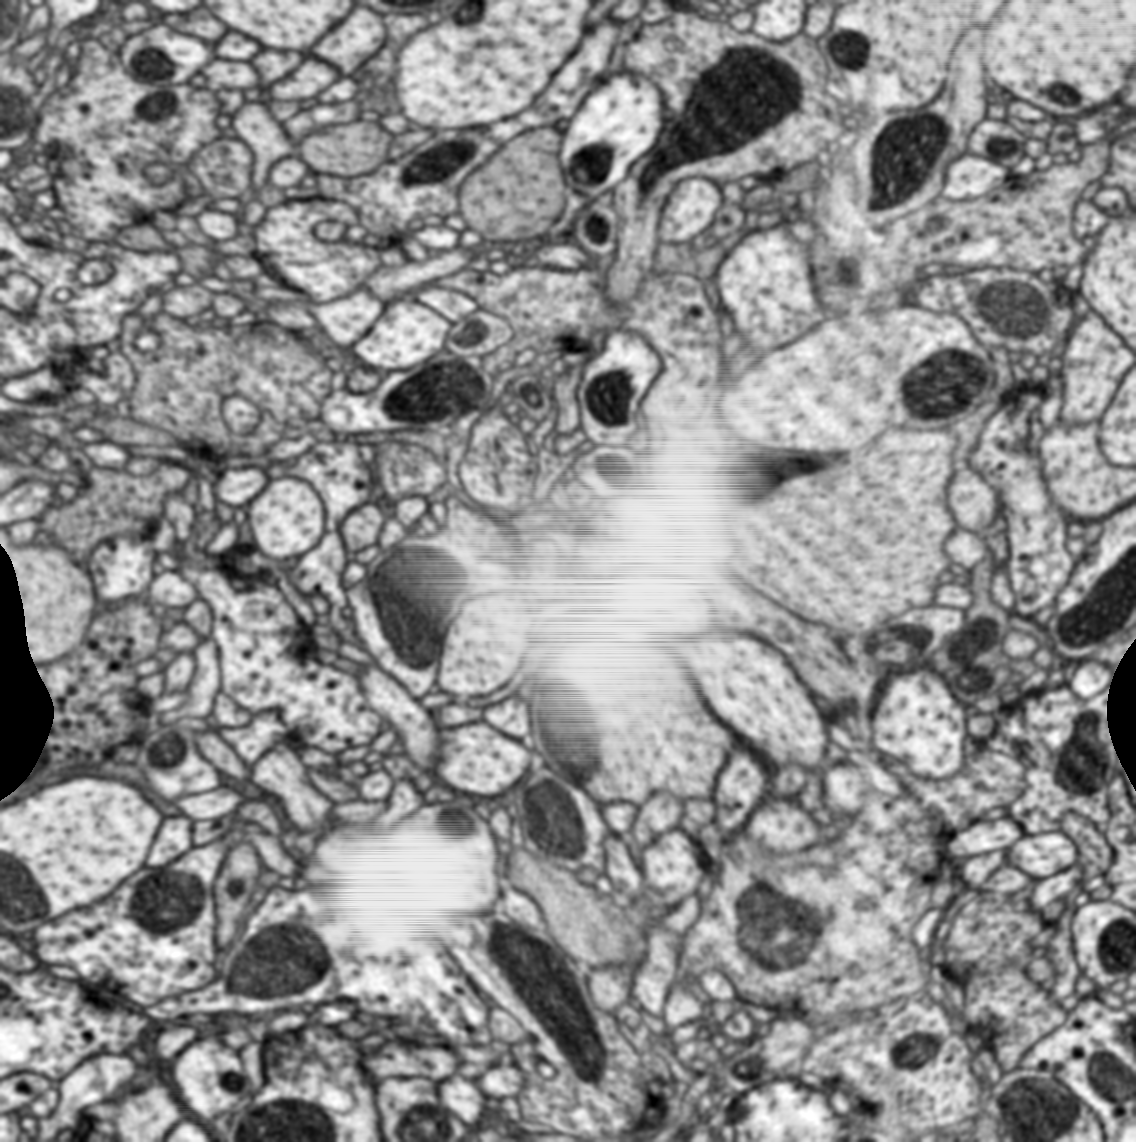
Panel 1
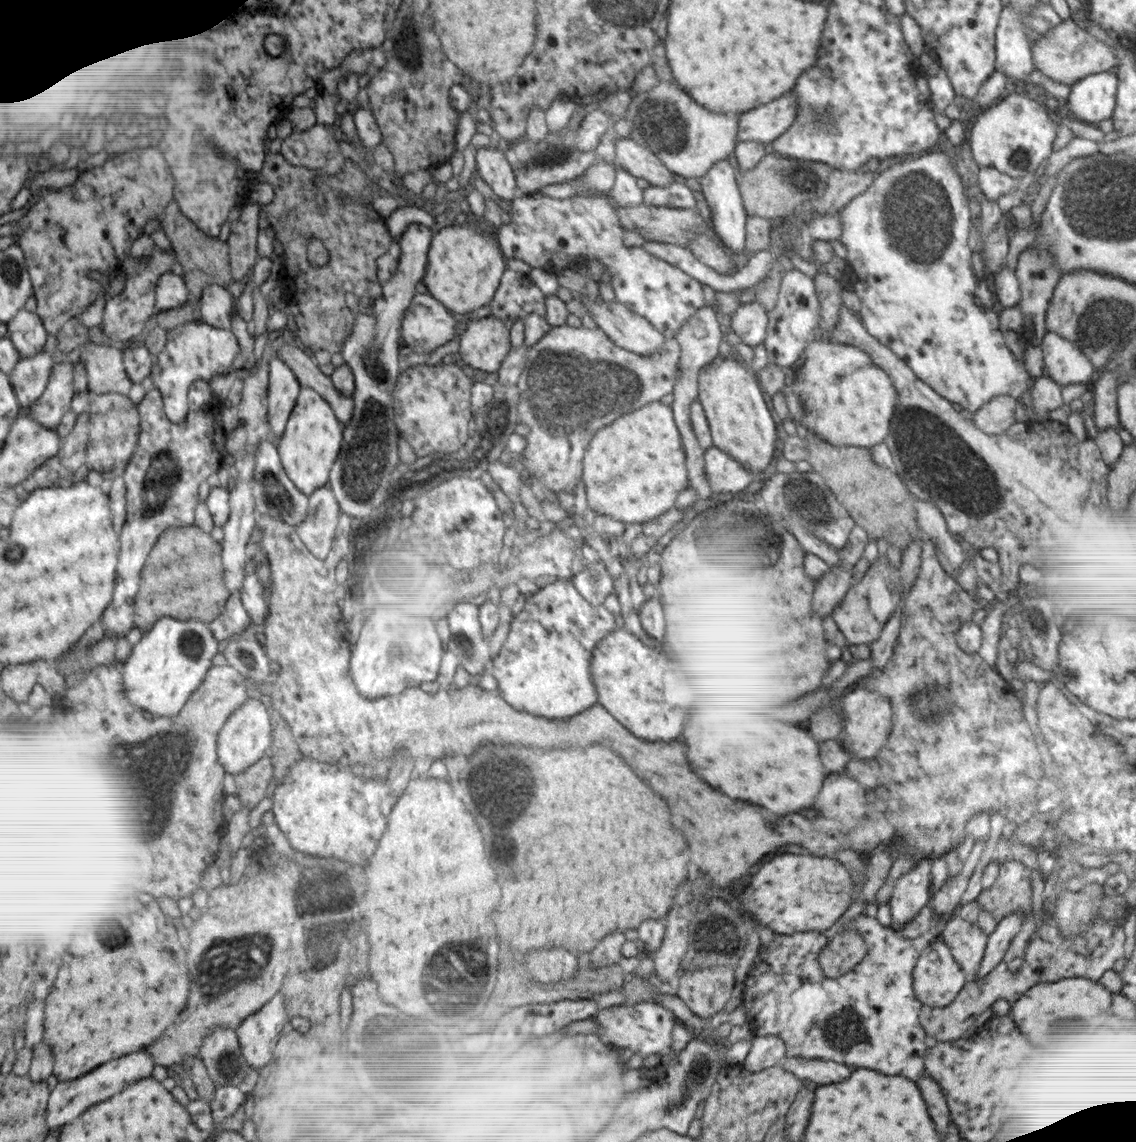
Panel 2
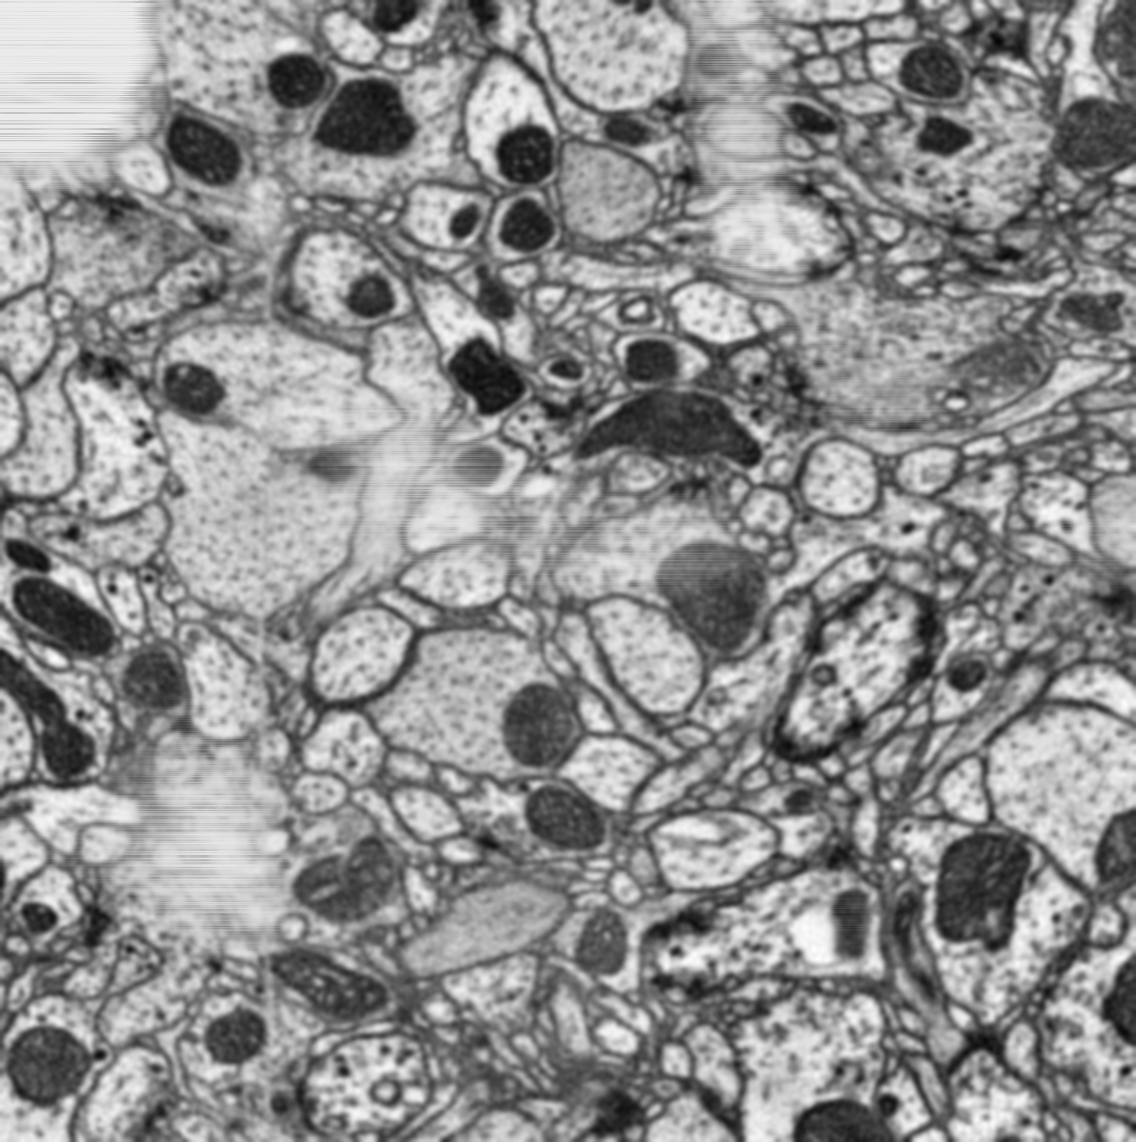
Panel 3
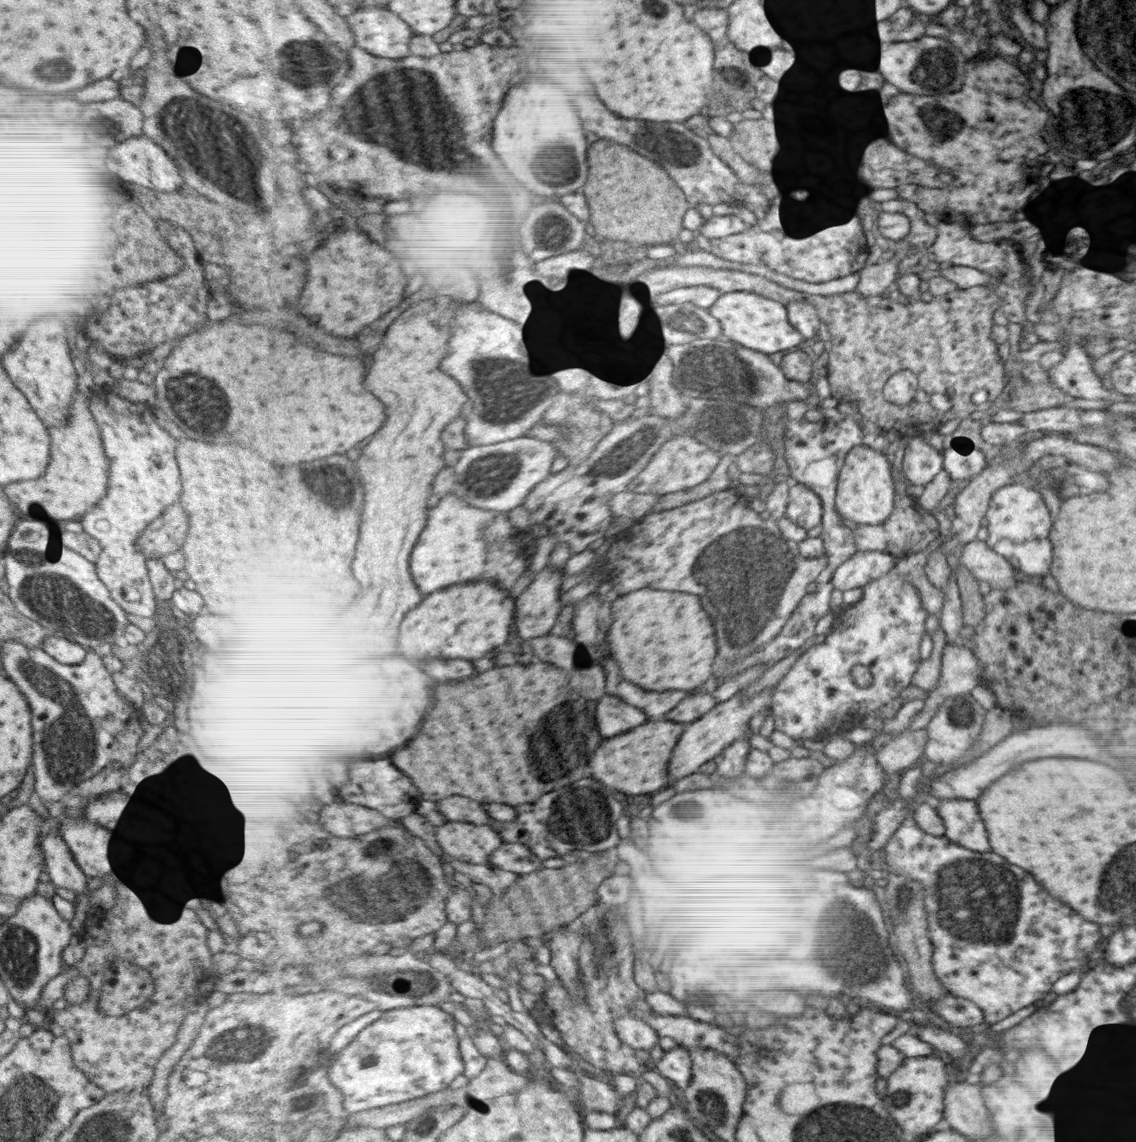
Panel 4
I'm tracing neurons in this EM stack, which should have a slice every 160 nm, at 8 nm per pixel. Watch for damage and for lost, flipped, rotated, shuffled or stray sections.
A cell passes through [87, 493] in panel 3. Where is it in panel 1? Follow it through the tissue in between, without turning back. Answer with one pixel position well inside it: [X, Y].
[1039, 566]

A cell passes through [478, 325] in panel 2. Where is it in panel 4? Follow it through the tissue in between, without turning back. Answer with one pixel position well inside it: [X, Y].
[804, 505]

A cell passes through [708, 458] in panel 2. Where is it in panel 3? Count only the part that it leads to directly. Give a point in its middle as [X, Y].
[595, 712]

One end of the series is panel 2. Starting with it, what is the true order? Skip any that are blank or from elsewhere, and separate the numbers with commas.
2, 1, 4, 3

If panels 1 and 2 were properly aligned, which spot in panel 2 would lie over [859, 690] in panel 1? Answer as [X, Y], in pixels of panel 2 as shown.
[738, 845]

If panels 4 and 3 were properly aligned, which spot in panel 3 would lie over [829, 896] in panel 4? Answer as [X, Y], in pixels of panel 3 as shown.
[837, 898]

